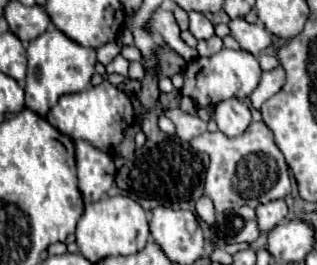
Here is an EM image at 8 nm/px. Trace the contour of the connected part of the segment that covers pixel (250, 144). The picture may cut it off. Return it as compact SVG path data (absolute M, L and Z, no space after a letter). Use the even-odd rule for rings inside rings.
M260 121L252 123L240 137L228 139L224 133L204 133L192 141L192 147L210 157L210 167L206 171L204 191L214 201L216 211L226 211L238 205L256 207L258 203L282 199L290 193L288 165L274 143L272 131ZM280 161L280 167L278 167Z

